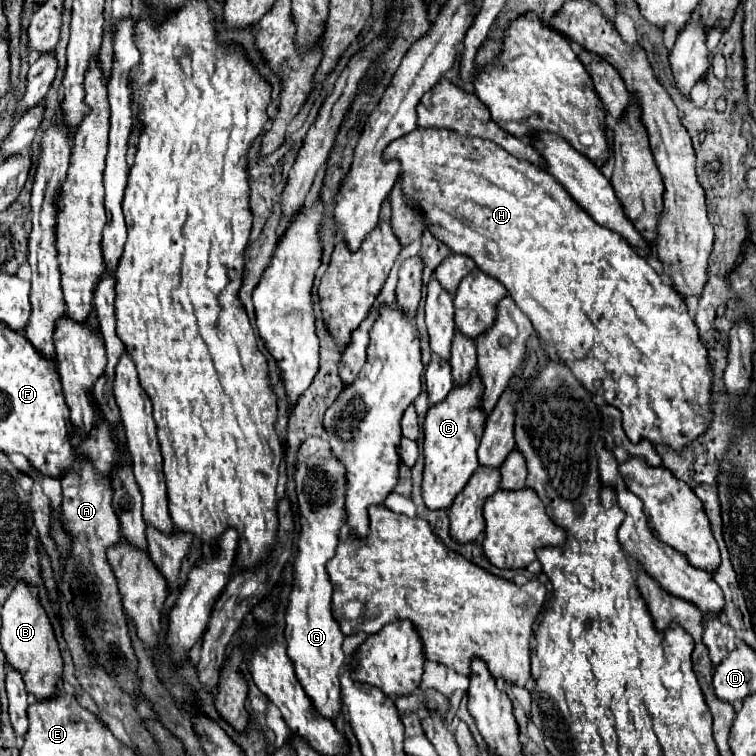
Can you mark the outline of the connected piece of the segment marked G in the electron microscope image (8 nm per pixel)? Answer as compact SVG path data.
M309 437L299 443L297 449L297 461L295 461L295 491L297 491L297 507L299 507L299 541L297 541L297 557L293 561L293 587L289 595L289 605L285 611L285 639L287 639L287 657L293 661L297 681L305 689L307 697L311 699L313 707L323 715L335 721L341 713L341 683L339 675L345 669L345 653L341 649L343 645L343 633L339 629L339 623L331 615L331 581L327 577L325 565L327 561L335 555L337 543L339 543L339 531L345 525L347 513L345 513L345 489L347 489L347 479L345 479L345 469L341 461L333 455L331 445L325 439L319 437Z

